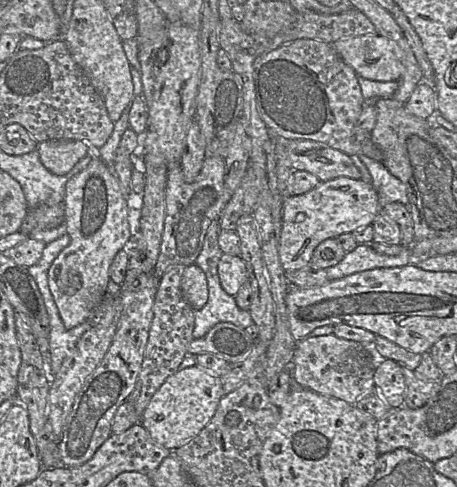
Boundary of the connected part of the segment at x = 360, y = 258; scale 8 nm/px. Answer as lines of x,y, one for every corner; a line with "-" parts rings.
360,244
346,253
338,264
327,268
326,272
329,280
336,280
365,270
407,265
411,265
410,255
384,255
375,251
371,244

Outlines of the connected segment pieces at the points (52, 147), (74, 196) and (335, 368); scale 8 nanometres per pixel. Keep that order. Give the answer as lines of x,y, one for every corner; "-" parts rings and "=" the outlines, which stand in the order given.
51,140
40,142
36,150
47,170
55,175
64,175
91,152
91,147
79,140
=
97,154
90,164
65,185
63,224
70,243
58,254
48,270
48,286
66,329
89,320
107,291
109,267
115,255
131,237
128,195
110,166
=
328,334
325,336
307,337
297,344
297,348
296,348
294,359
293,359
295,364
293,378
295,379
297,383
302,385
306,389
310,389
324,396
344,400
345,402
349,404
355,404
359,400
359,398
361,398
364,394
366,394
373,386
375,386
374,374
375,374
376,367
379,364
379,360
386,360
386,359
380,359
375,354
374,346
367,346
357,341
339,338
333,334

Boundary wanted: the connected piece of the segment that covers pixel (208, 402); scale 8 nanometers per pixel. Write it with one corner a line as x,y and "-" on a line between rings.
198,364
167,378
147,406
141,425
163,448
176,450
196,437
211,421
224,393
222,378

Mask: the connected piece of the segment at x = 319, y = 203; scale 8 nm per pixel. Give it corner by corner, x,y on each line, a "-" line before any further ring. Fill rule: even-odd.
345,176
321,182
307,193
287,197
279,241
279,257
284,270
289,275
309,267
313,252
321,242
372,225
382,209
372,182

